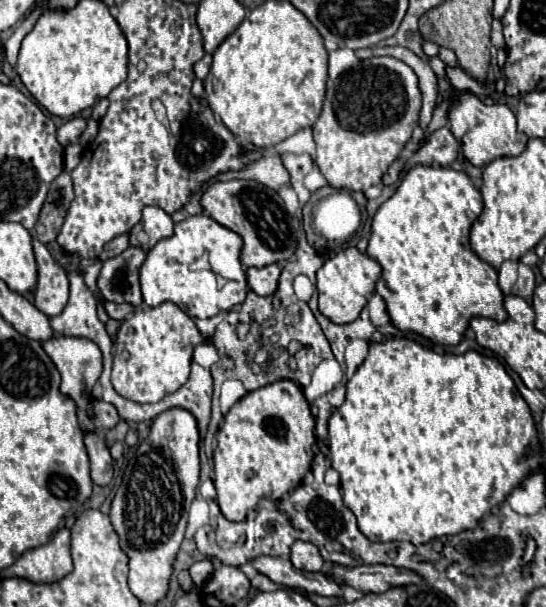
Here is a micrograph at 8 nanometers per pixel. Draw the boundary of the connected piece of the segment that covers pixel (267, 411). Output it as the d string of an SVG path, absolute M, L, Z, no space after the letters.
M280 379L272 385L250 391L230 409L230 413L224 417L224 427L218 433L218 445L214 449L214 487L218 491L216 501L228 521L244 521L246 513L256 509L262 499L276 501L302 483L314 457L314 425L314 415L302 395L302 387L290 379Z

